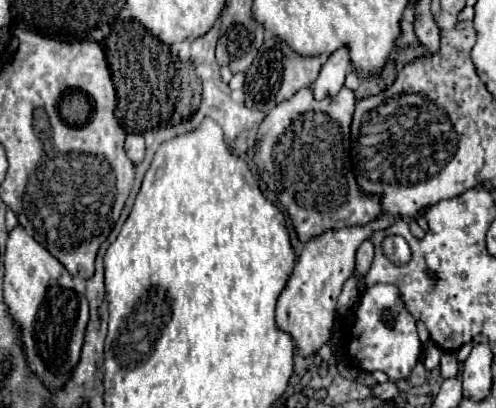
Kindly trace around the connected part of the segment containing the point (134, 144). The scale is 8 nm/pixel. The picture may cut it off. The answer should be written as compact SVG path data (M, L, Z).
M128 133L124 149L126 149L128 157L132 159L132 163L134 163L134 165L138 165L138 163L144 159L144 139L142 139L142 135Z

